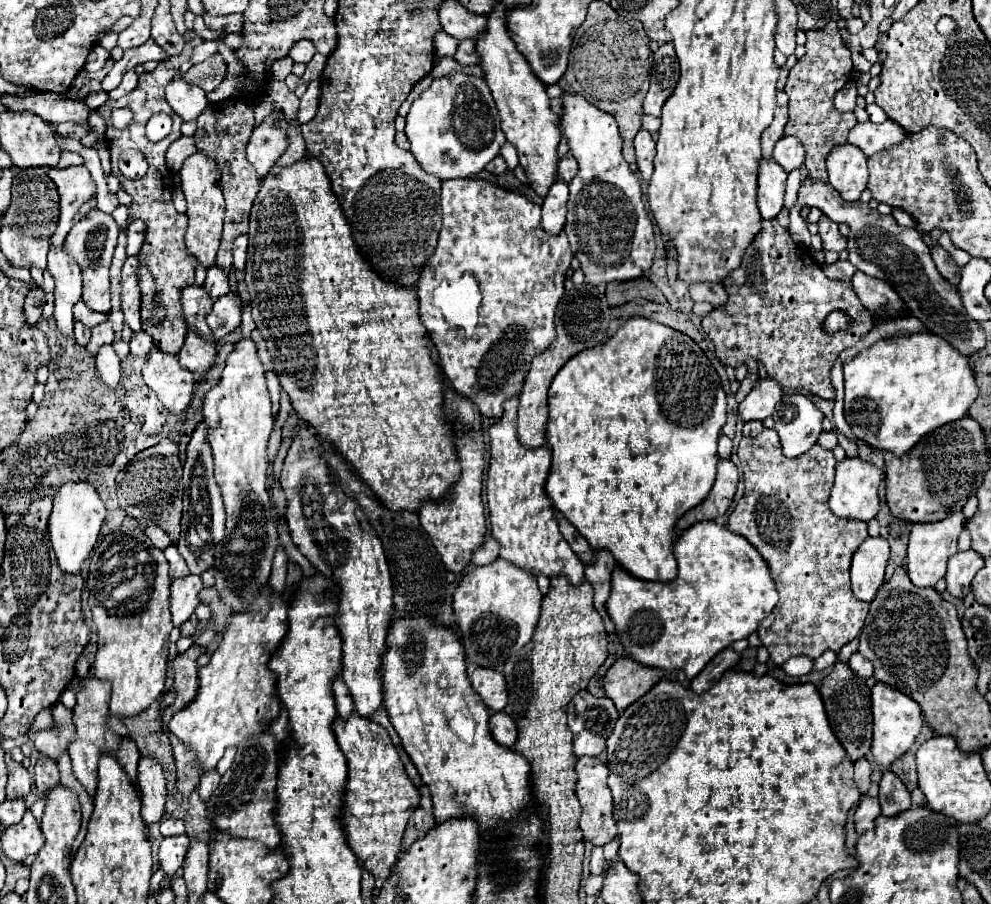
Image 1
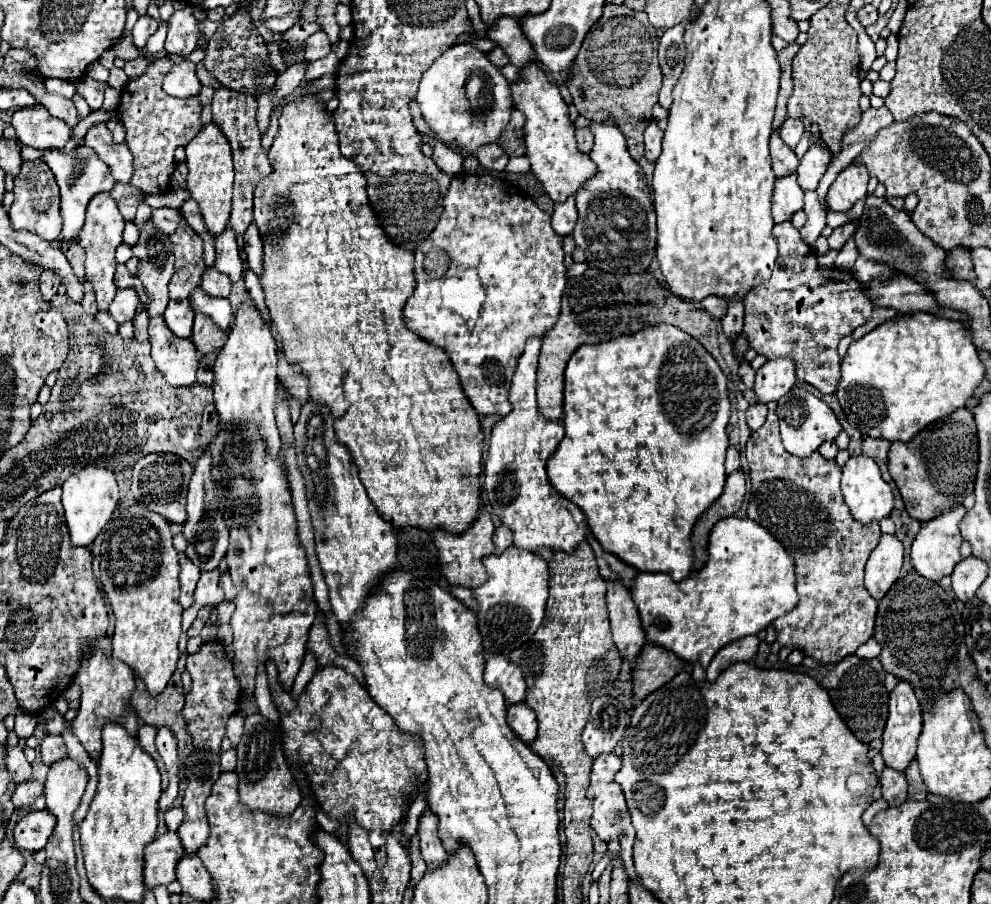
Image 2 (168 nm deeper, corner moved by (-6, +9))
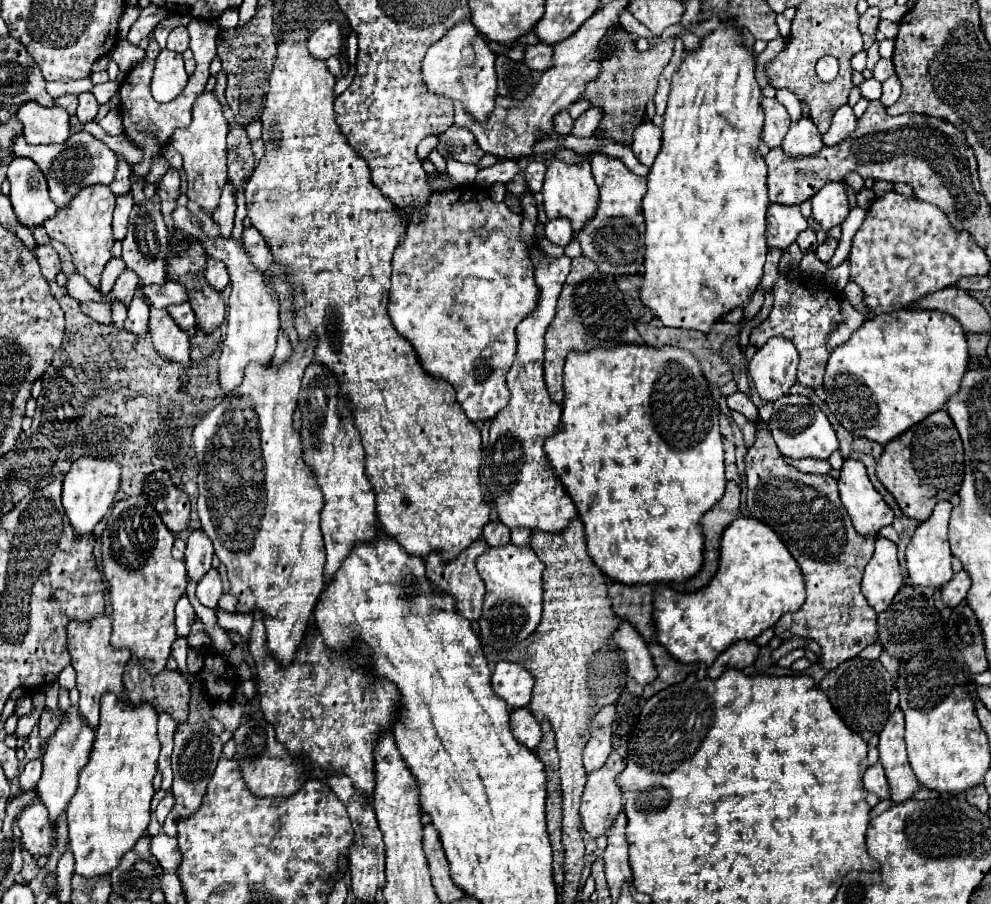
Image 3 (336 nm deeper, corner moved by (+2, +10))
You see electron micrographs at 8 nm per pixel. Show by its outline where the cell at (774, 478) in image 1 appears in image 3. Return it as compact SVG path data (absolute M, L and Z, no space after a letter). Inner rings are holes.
M760 424L756 444L748 450L744 460L748 512L768 524L778 536L784 536L786 548L802 568L808 592L806 604L794 614L784 614L774 630L776 636L784 640L792 636L816 640L822 648L822 660L818 660L818 664L826 670L834 670L842 662L856 658L868 644L878 642L878 614L872 612L860 592L864 566L874 554L874 536L866 538L854 530L832 476L802 474L788 466L770 436L768 424Z

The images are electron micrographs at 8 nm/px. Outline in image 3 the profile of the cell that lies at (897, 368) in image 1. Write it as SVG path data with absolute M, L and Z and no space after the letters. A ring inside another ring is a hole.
M904 308L890 314L868 318L842 346L836 346L828 358L824 374L824 392L830 412L838 422L854 436L864 436L882 446L898 438L912 424L918 424L936 410L942 410L952 394L958 392L960 380L968 368L968 344L966 334L952 316L922 310Z

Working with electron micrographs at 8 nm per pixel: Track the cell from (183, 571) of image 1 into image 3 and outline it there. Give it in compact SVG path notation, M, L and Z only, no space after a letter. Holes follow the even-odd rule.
M184 594L184 596L178 600L178 604L176 604L176 628L178 628L178 638L188 638L194 620L196 620L194 608L192 608L188 596Z

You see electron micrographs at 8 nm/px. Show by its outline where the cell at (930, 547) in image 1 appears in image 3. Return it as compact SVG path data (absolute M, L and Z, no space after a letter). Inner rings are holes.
M938 502L932 516L922 522L908 548L906 548L906 568L908 568L908 576L912 580L914 586L930 586L930 588L942 588L950 578L952 578L952 554L950 554L950 544L948 544L948 520L950 520L950 512L952 512L952 504L950 502Z

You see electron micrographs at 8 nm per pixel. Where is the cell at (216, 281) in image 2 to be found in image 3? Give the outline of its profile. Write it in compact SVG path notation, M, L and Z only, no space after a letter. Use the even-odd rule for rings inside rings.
M208 258L206 280L208 280L208 284L212 284L212 288L216 288L216 290L224 290L224 288L228 286L228 282L230 282L230 278L228 278L228 270L226 270L226 264L220 262L220 260Z

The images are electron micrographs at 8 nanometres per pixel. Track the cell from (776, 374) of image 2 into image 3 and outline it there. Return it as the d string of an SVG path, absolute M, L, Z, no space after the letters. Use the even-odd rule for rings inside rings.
M774 336L758 348L748 364L758 394L768 402L788 394L796 382L798 360L796 346L782 336Z

